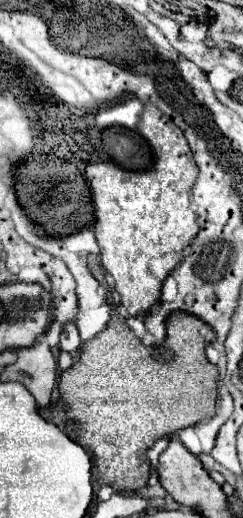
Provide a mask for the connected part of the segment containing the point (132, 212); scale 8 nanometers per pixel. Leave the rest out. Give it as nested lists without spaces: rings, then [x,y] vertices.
[[[170,118],[166,144],[152,144],[152,150],[154,166],[144,172],[124,170],[108,162],[86,168],[94,196],[94,232],[102,252],[102,266],[116,282],[120,304],[134,318],[144,316],[160,302],[162,282],[182,262],[184,248],[198,234],[196,214],[190,210],[190,190],[198,168],[184,134]]]

